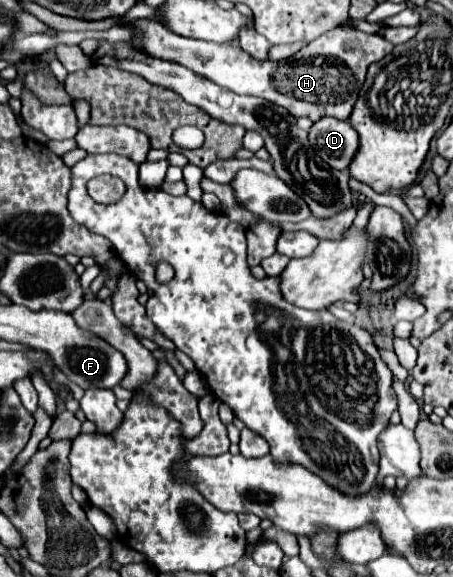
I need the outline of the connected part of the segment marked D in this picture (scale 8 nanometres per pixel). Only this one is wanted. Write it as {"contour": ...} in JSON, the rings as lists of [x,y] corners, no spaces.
{"contour":[[[324,116],[308,130],[314,152],[332,168],[346,170],[358,150],[358,134],[346,120]]]}

